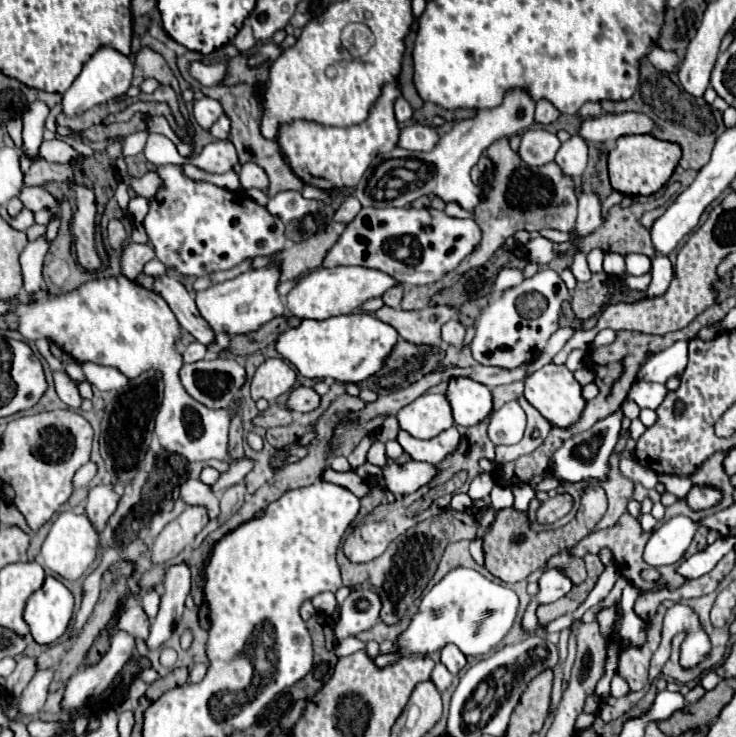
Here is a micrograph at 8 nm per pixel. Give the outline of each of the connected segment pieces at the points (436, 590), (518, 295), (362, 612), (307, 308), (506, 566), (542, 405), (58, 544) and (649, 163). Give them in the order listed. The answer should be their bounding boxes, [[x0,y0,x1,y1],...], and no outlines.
[[374,569,518,669],[472,267,570,369],[334,589,382,639],[288,267,398,321],[484,485,606,583],[524,363,586,427],[40,511,102,579],[608,135,682,195]]

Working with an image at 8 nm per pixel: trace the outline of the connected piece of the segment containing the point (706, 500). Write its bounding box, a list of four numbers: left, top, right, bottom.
[688,487,720,509]

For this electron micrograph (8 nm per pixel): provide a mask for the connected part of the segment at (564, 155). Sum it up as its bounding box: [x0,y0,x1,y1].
[556,135,588,177]

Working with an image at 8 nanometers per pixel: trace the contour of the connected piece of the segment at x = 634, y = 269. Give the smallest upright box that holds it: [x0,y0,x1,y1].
[626,253,652,275]

